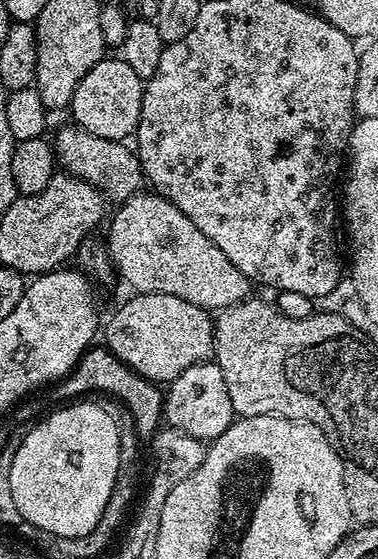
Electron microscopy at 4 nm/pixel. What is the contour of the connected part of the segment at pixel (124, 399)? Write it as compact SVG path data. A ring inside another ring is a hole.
M107 346L89 348L75 368L55 388L60 396L72 396L68 398L84 398L87 397L84 396L87 392L105 392L106 395L113 396L132 416L137 437L141 441L151 441L152 436L162 427L165 393L161 385L138 375L129 364L122 363Z

